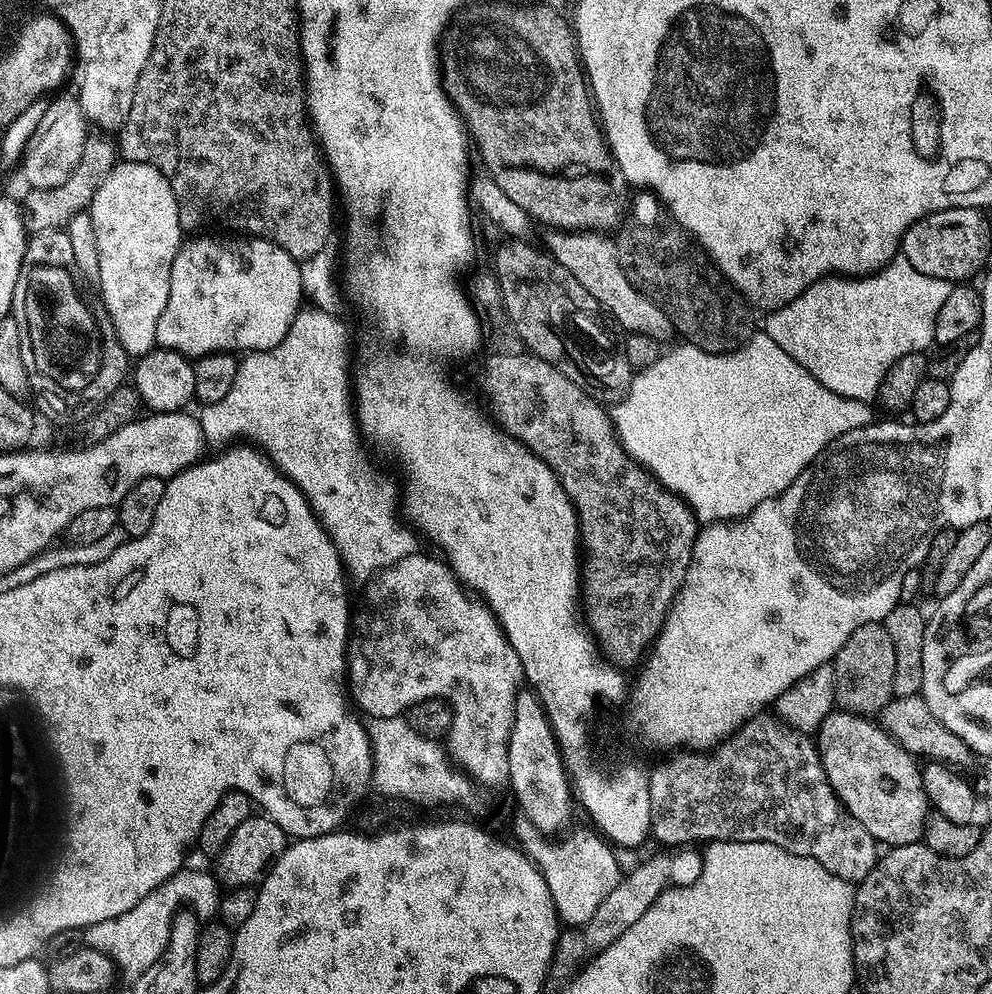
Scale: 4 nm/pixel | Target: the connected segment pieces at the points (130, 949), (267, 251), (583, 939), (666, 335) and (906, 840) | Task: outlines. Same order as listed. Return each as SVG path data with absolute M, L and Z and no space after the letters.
M188 871L175 872L162 886L158 886L153 892L146 894L146 898L142 898L142 902L138 902L138 906L130 906L130 910L126 910L126 914L118 914L118 918L106 918L106 922L94 922L89 928L83 929L83 943L87 947L106 954L106 958L115 961L119 971L123 975L125 972L128 978L135 978L142 975L146 970L150 970L150 966L154 966L154 962L158 962L158 958L162 958L162 954L170 942L173 921L178 916L176 911L183 904L189 904L197 912L197 914L195 913L197 917L208 916L204 918L212 918L217 915L222 895L222 885L219 879L211 871L208 871L209 873Z
M196 234L185 239L180 245L178 254L170 266L170 294L166 298L166 310L162 310L162 318L158 318L158 330L156 331L156 343L161 348L169 348L172 352L180 352L183 356L195 358L205 356L211 352L230 352L233 354L247 354L250 352L265 352L286 336L286 330L290 330L290 322L294 320L297 312L302 307L302 289L300 287L300 264L286 250L274 246L269 240L257 240L255 238L228 238L232 240L219 240L212 234Z
M672 846L642 861L629 876L627 873L621 878L614 890L599 903L598 910L594 910L587 924L561 931L560 939L556 941L551 971L563 978L571 977L589 959L590 953L595 954L622 938L622 934L626 934L626 930L630 930L630 926L634 926L634 922L638 922L638 918L650 910L651 904L664 891L685 888L698 882L703 865L704 857L701 849L696 846Z
M552 230L549 233L548 245L546 245L548 255L562 266L566 266L566 270L570 270L570 274L574 274L574 278L578 278L578 282L584 287L586 294L590 294L590 298L598 301L605 313L625 333L646 334L646 338L654 338L661 342L673 339L674 329L670 318L666 318L666 314L662 314L662 310L658 306L654 306L654 302L650 302L650 298L646 298L626 278L626 274L618 262L616 241L611 235L569 230Z
M834 710L822 722L818 733L818 751L826 778L844 809L866 826L866 830L881 845L915 844L923 837L924 819L930 805L920 777L921 765L875 719L854 712Z

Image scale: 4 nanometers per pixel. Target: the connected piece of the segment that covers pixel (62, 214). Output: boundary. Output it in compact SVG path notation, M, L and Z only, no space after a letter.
M88 135L82 146L82 158L78 162L78 166L74 166L70 178L66 178L66 182L62 182L62 186L25 191L24 200L22 199L24 223L32 232L64 228L70 222L70 218L74 218L74 214L91 209L94 194L98 194L98 186L102 186L106 174L110 174L110 170L118 162L117 145L113 141L111 144L104 136L107 135Z

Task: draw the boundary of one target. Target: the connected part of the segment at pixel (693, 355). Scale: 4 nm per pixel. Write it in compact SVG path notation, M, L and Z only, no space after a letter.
M762 330L753 334L736 352L721 354L695 348L687 342L681 345L681 348L672 348L669 352L667 349L660 355L658 362L654 362L654 366L646 366L633 375L627 394L621 400L615 401L613 408L616 409L611 409L610 419L616 431L616 438L625 452L641 468L651 473L656 483L687 504L696 520L705 525L709 526L717 522L736 522L749 516L762 501L771 500L773 496L785 492L794 482L794 478L798 478L802 470L811 466L828 445L842 438L842 434L850 434L850 430L858 430L873 423L873 405L869 401L842 398L842 394L834 394L834 390L826 390L826 386L822 386L822 382L818 382L818 378L814 378L810 370L798 366L798 362L794 362L794 358L790 358L790 354L786 354L786 350L782 350L782 346L778 346L778 342L774 342L774 338L770 338Z

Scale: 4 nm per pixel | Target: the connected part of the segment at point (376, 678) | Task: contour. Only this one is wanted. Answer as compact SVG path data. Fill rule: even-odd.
M417 554L402 558L402 562L394 562L394 566L384 568L377 576L363 585L364 601L360 604L360 613L353 615L350 620L350 639L348 642L348 686L351 699L355 707L365 717L377 720L378 718L390 718L397 714L407 713L409 708L422 702L426 698L442 698L452 708L452 729L446 737L446 750L453 761L463 768L477 784L504 784L508 778L508 738L512 729L512 714L516 694L521 689L524 680L524 671L520 665L520 659L516 651L510 646L510 642L504 637L504 631L496 621L496 615L492 613L483 600L477 598L448 567L443 559L435 560L432 556Z

